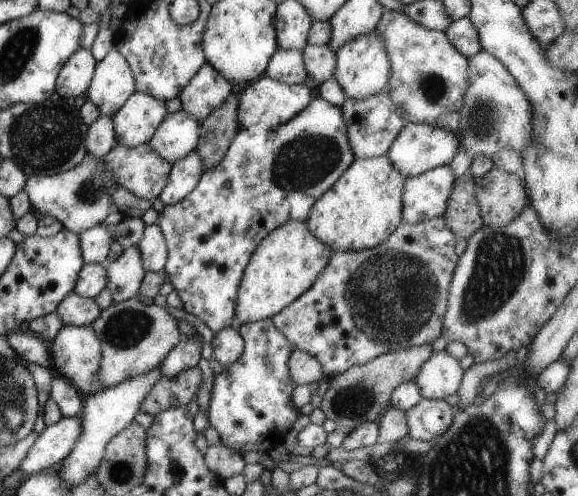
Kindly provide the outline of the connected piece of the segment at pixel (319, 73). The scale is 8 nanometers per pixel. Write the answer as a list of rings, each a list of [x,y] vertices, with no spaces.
[[[306,44],[302,50],[304,65],[309,81],[319,86],[327,79],[334,76],[337,55],[328,47]]]

